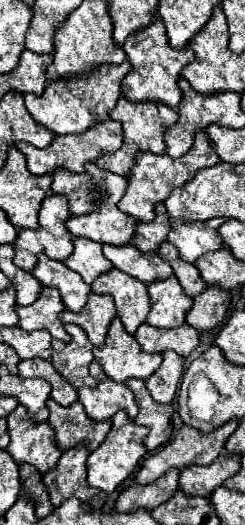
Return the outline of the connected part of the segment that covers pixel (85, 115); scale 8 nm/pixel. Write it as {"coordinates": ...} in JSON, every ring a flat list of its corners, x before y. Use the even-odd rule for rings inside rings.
{"coordinates":[[126,60,124,64,118,64,118,66,98,66,98,70,94,70,94,74,86,74,86,78,78,78,78,82,48,82,46,90,40,96,26,94,26,108,36,122,46,126,54,134,80,134,86,128,90,128,94,122,102,122,108,118,108,112,116,106,116,102,122,94,120,82,128,74,128,70,130,70,130,62]]}

